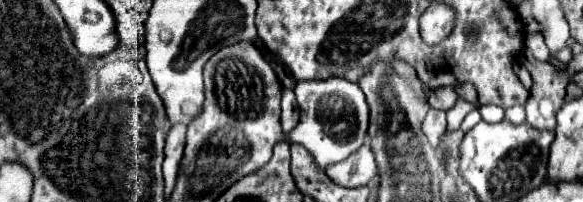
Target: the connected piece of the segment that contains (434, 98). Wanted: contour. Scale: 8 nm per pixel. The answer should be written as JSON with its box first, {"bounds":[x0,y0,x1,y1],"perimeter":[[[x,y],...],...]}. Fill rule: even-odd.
{"bounds":[429,87,457,111],"perimeter":[[[453,87],[445,89],[435,89],[429,93],[429,105],[439,111],[449,111],[457,101],[457,91]]]}

